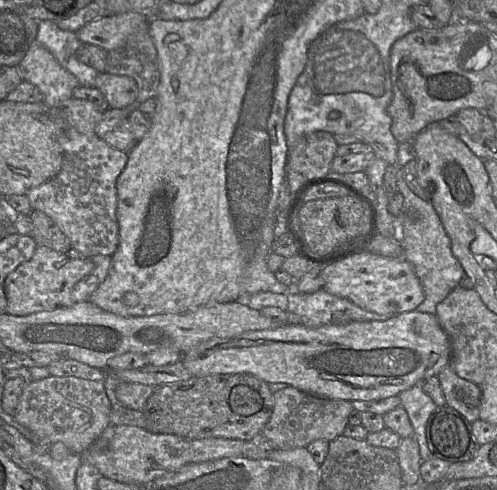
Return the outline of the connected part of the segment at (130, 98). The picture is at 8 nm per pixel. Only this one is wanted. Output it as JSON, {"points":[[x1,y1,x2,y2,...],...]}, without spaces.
{"points":[[99,73,94,87,103,94,110,109,126,108,137,98,137,84,127,76]]}

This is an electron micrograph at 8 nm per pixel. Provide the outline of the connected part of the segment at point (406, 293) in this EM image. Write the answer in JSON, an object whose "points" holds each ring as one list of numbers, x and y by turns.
{"points":[[365,251,326,265,323,274,326,292,380,315,413,311,425,298,414,266,404,257,390,258]]}

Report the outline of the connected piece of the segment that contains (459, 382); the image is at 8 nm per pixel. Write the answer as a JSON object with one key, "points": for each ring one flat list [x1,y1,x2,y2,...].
{"points":[[450,365,443,368,437,377,444,394,445,405,461,413,471,423,479,420,481,386,458,376]]}

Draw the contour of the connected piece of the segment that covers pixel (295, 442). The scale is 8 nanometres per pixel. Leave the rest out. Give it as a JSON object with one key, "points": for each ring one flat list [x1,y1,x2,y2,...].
{"points":[[292,386,275,392,273,397,273,413,261,434,280,450,307,447,319,439,334,440,343,435,345,427,349,424,349,415,354,409,351,401,318,397]]}

